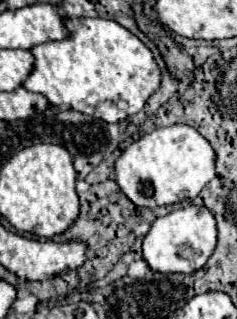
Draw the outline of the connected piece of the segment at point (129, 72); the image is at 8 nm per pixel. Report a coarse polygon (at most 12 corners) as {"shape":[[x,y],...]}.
{"shape":[[63,19],[23,87],[95,119],[139,113],[153,53],[109,19]]}

